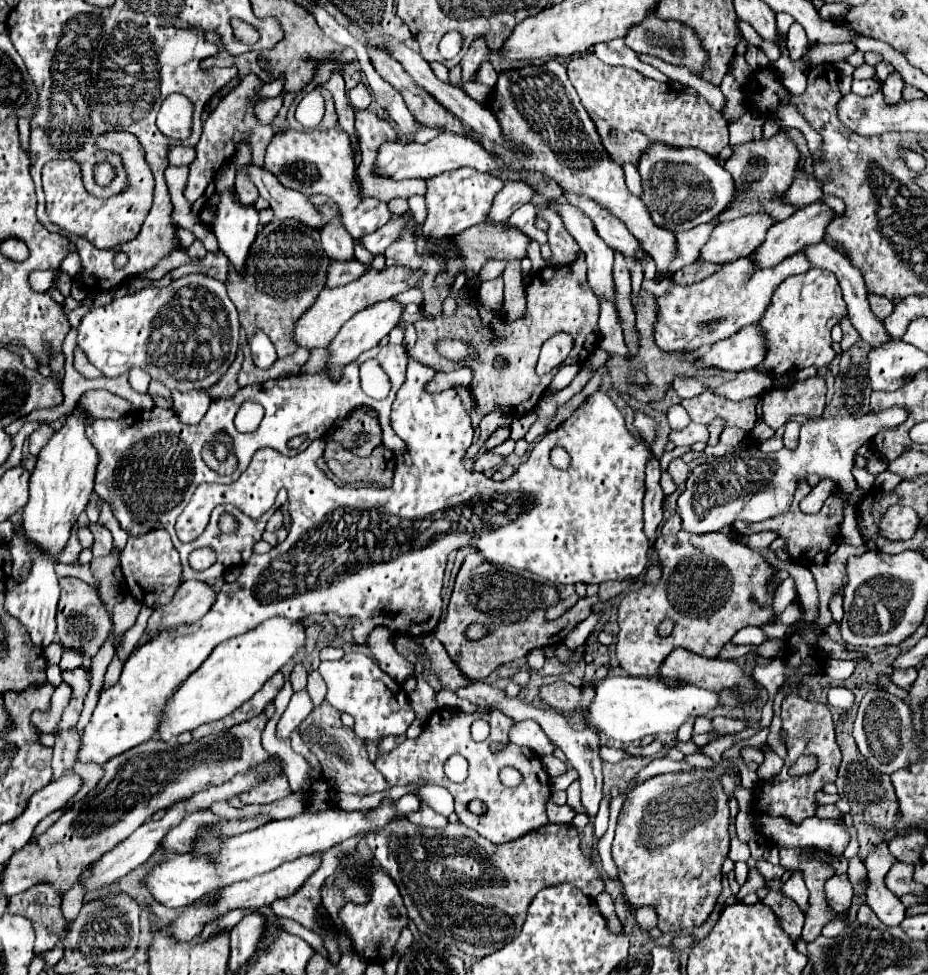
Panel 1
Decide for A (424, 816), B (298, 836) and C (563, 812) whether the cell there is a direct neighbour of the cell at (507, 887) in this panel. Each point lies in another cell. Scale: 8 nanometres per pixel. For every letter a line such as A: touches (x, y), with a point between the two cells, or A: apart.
A: touches (426, 827)
B: touches (387, 825)
C: touches (559, 823)

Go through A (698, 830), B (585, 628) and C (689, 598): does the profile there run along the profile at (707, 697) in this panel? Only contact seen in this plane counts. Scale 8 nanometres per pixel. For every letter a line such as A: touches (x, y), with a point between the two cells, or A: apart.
A: apart
B: apart
C: touches (641, 676)

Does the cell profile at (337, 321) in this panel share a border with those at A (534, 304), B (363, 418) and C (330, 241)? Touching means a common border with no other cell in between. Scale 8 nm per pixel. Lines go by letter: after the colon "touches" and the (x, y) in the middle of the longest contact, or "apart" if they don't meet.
A: touches (403, 266)
B: apart
C: apart

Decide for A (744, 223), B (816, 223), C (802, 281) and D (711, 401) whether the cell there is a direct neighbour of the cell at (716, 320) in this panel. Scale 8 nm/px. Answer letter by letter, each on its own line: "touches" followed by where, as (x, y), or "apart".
A: touches (736, 258)
B: touches (774, 264)
C: touches (777, 287)
D: apart

